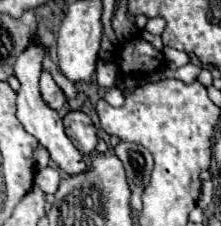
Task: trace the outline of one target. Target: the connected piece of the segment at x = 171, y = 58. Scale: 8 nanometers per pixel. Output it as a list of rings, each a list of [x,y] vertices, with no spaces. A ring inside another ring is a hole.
[[[164,47],[162,51],[165,56],[166,65],[171,69],[178,69],[190,62],[190,57],[185,52],[170,47]]]

